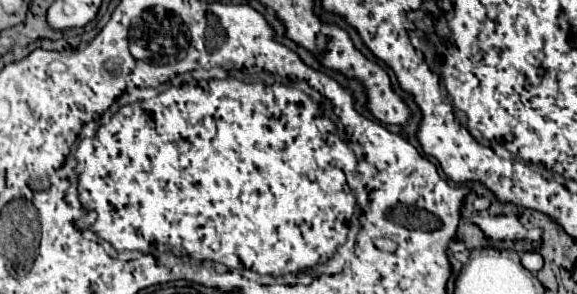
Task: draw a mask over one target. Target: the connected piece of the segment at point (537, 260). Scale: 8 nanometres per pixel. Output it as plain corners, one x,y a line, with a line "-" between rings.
523,252
521,254
521,262
531,272
539,272
543,268
543,258
537,252

